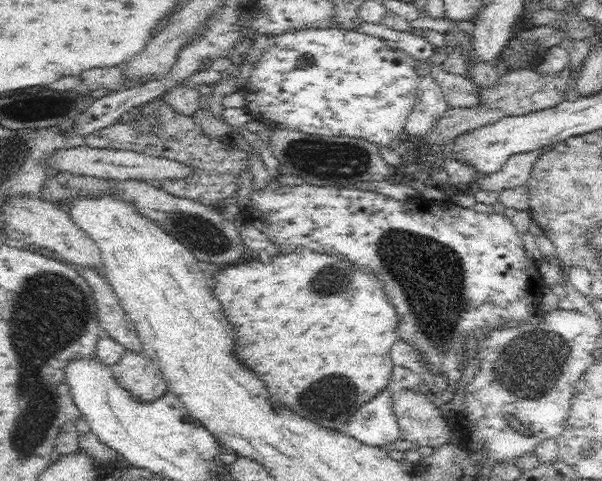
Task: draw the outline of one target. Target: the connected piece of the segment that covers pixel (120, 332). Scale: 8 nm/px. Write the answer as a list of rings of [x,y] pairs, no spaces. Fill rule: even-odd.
[[[84,268],[80,273],[91,286],[98,312],[98,323],[103,332],[109,334],[126,350],[143,353],[136,327],[128,319],[126,311],[115,297],[108,279],[95,268]]]

